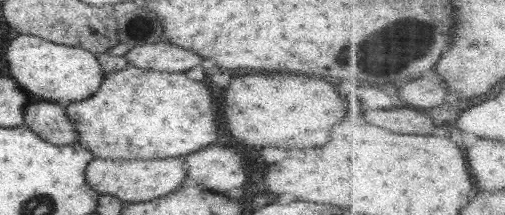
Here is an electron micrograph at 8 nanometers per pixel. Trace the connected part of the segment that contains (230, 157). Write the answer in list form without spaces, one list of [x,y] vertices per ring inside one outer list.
[[[211,144],[183,156],[187,173],[182,186],[201,186],[220,194],[239,194],[247,183],[245,159],[235,147],[216,147]]]

